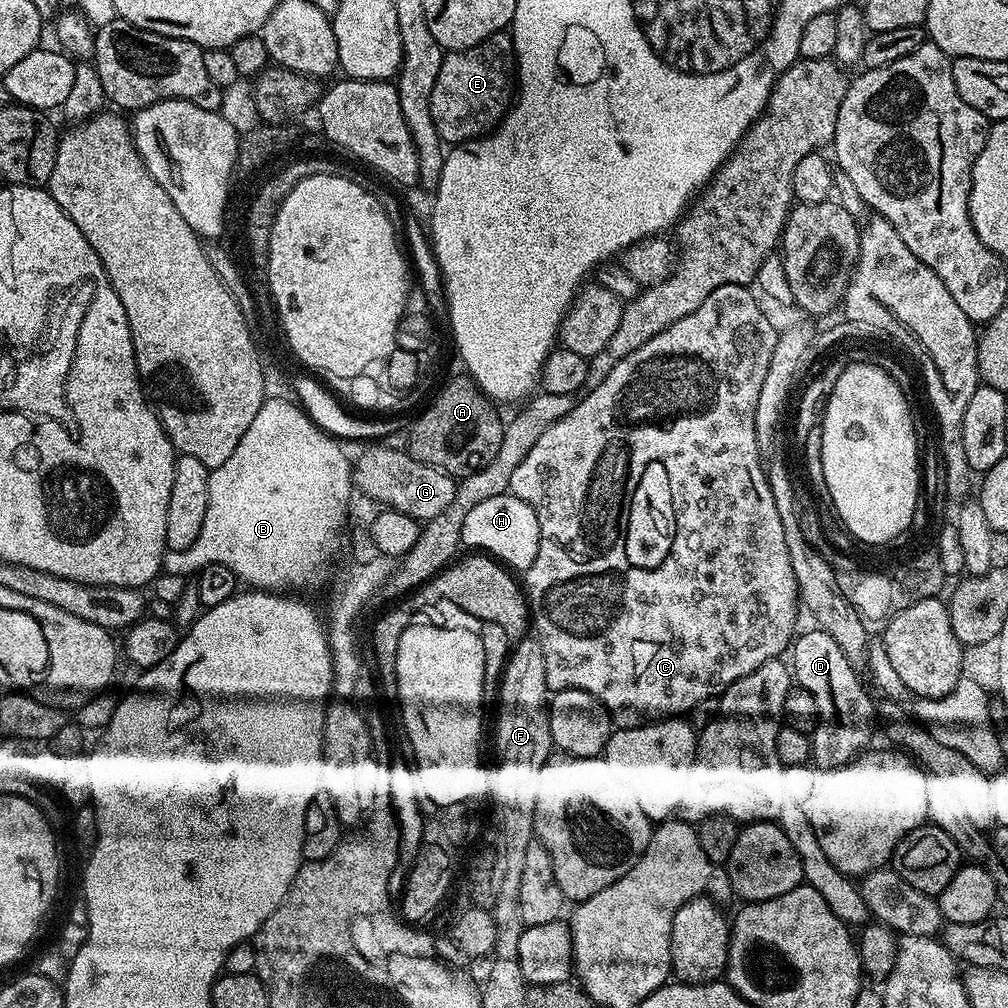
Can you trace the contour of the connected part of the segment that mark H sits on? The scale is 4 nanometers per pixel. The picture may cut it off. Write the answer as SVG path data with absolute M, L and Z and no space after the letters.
M511 494L486 498L486 502L478 502L470 514L466 514L466 522L462 522L462 541L469 549L479 550L500 561L509 569L527 570L538 554L540 527L534 510L522 498Z

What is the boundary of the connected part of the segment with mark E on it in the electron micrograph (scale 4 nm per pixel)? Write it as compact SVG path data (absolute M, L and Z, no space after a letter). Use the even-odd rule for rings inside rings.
M507 31L495 32L490 38L478 42L478 46L447 53L442 62L442 70L438 70L438 78L434 81L434 94L430 94L430 114L434 118L434 126L438 130L441 141L445 145L455 146L466 140L487 136L508 115L517 92L516 47Z

